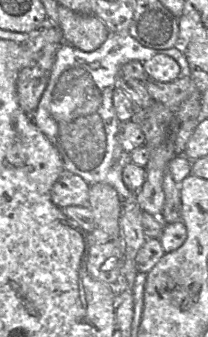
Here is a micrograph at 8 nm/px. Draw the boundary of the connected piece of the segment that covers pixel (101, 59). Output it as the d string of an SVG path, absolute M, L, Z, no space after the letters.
M109 32L104 43L92 52L84 52L66 42L60 45L47 87L33 114L33 122L58 150L64 165L64 173L76 174L90 186L106 179L106 175L115 162L114 150L121 125L113 105L113 91L116 88L117 74L127 62L136 60L143 63L158 54L167 55L179 64L180 77L191 77L190 67L181 46L165 50L147 48L129 33Z

